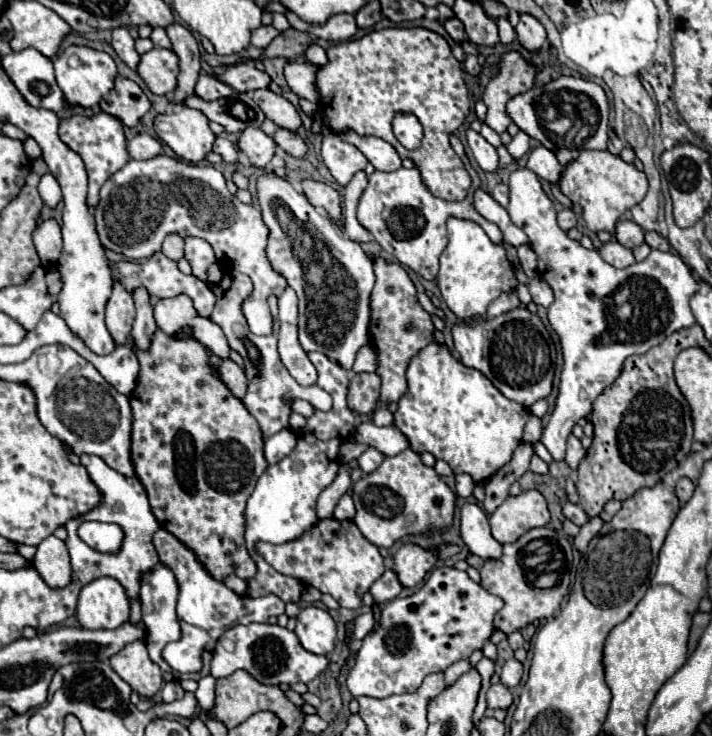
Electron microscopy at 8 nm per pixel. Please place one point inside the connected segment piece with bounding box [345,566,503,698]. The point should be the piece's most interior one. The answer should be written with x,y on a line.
451,616

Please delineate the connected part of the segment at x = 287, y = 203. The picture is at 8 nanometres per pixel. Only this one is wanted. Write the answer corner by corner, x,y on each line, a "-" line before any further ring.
259,176
257,198
271,230
267,256
299,296
299,342
303,350
323,352
329,360
351,370
357,350
369,344
369,294
375,282
371,258
287,178

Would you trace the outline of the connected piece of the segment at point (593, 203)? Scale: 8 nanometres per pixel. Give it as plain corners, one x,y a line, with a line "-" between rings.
585,150
577,160
573,160
573,164
563,170
559,188
571,202
581,204
583,220
587,222
589,230
609,230
613,234
617,220
645,198
647,178
633,164
625,164
619,156
613,156
607,150

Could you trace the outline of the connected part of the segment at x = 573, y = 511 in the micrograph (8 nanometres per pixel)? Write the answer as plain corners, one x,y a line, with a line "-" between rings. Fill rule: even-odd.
567,502
567,504
563,506
563,514
565,514
573,524
577,524
577,526
583,526
583,524
589,520
589,516
583,512
583,508
577,506
577,504
571,504
571,502

